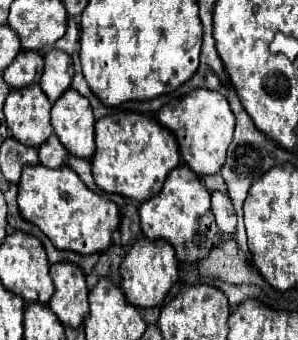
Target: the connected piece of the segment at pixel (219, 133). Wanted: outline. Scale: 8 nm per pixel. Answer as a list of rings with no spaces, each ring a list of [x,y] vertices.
[[[195,88],[187,96],[183,96],[179,102],[171,102],[163,106],[157,114],[161,126],[171,130],[179,142],[179,150],[183,156],[183,162],[195,170],[199,176],[215,174],[225,164],[225,152],[233,138],[235,128],[235,116],[229,108],[229,102],[223,98],[223,94],[217,94],[213,90]]]

